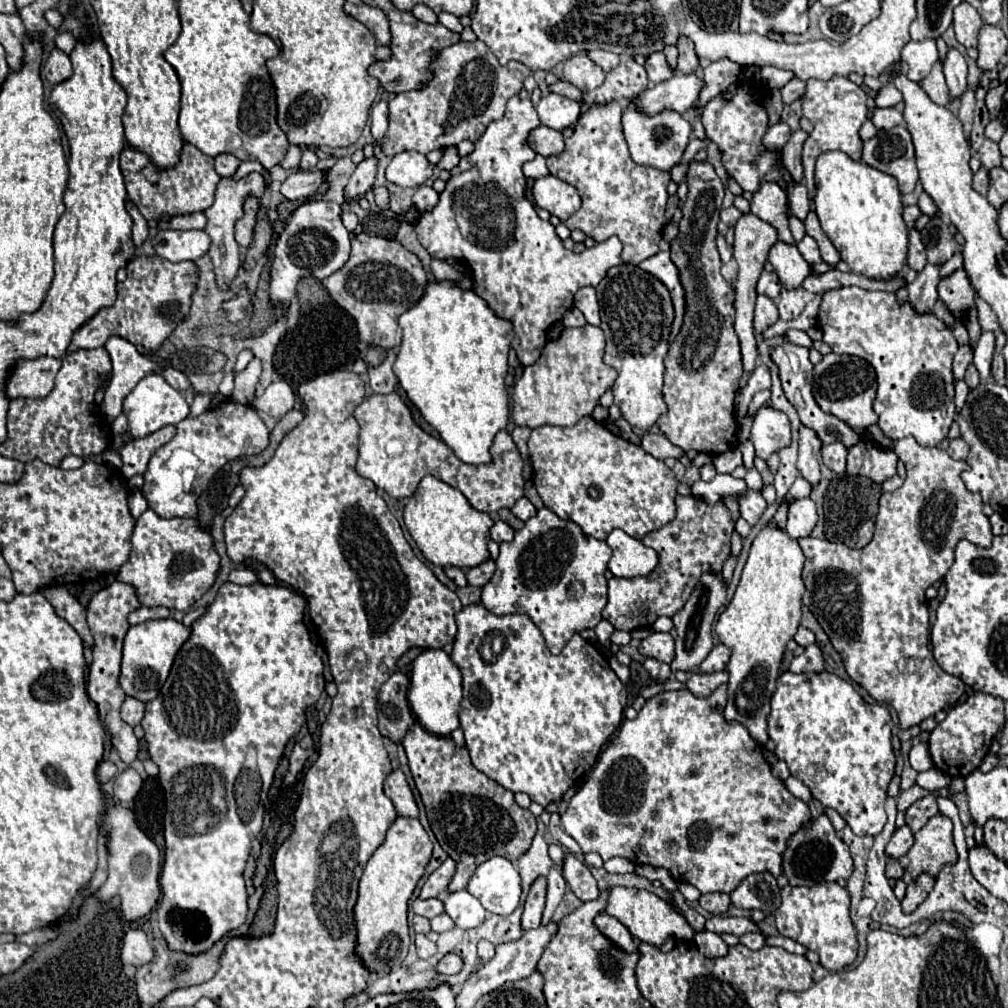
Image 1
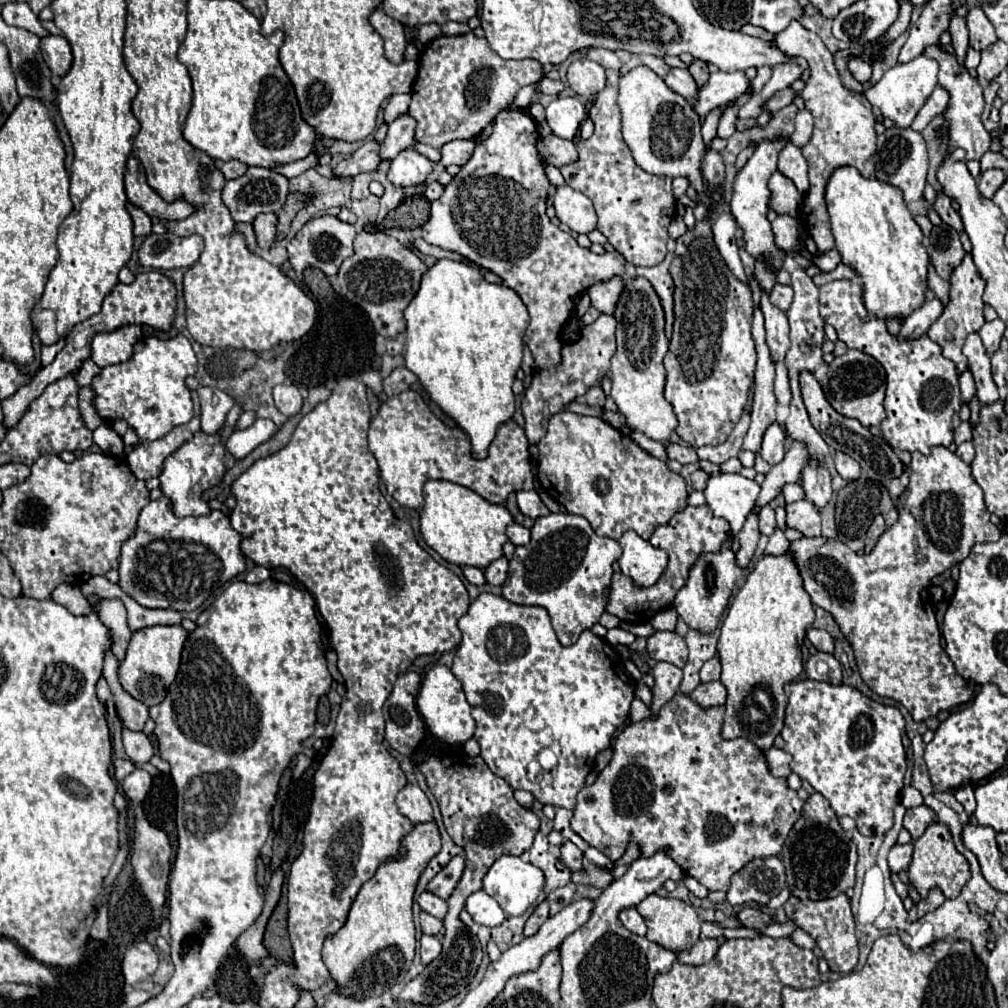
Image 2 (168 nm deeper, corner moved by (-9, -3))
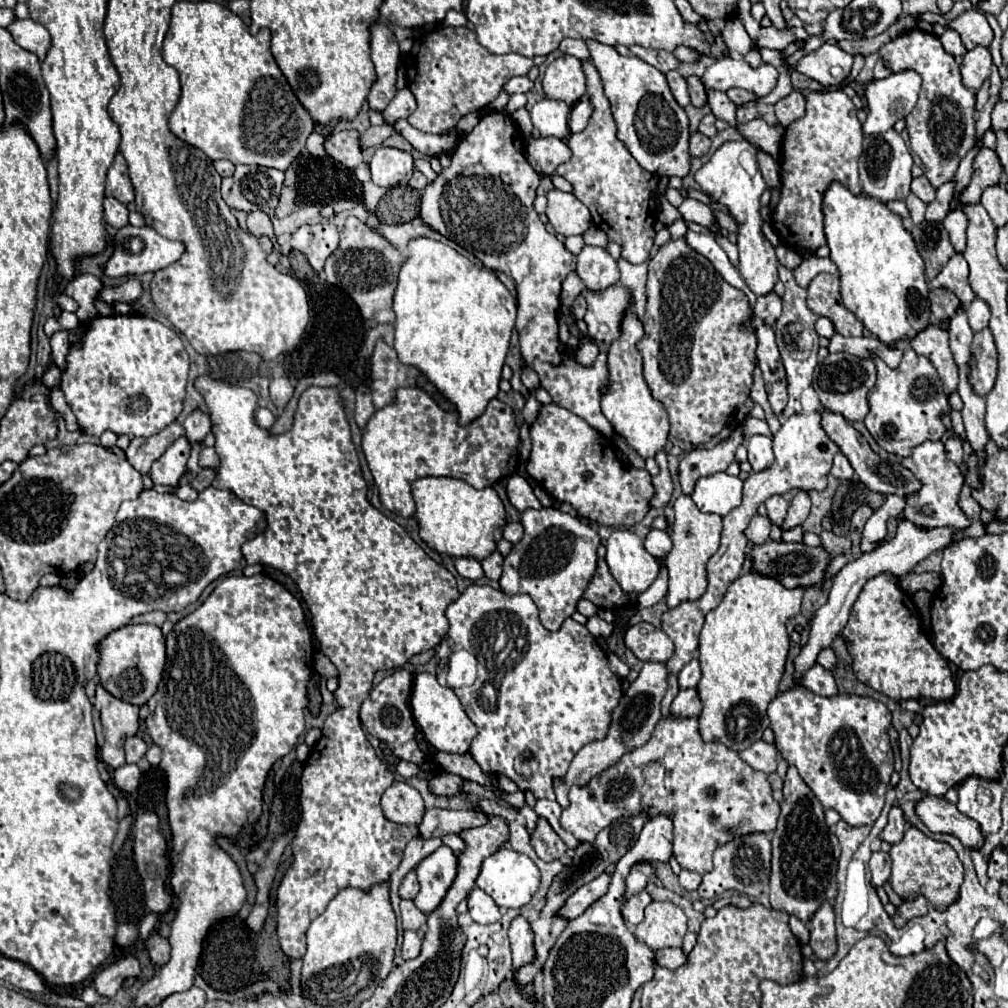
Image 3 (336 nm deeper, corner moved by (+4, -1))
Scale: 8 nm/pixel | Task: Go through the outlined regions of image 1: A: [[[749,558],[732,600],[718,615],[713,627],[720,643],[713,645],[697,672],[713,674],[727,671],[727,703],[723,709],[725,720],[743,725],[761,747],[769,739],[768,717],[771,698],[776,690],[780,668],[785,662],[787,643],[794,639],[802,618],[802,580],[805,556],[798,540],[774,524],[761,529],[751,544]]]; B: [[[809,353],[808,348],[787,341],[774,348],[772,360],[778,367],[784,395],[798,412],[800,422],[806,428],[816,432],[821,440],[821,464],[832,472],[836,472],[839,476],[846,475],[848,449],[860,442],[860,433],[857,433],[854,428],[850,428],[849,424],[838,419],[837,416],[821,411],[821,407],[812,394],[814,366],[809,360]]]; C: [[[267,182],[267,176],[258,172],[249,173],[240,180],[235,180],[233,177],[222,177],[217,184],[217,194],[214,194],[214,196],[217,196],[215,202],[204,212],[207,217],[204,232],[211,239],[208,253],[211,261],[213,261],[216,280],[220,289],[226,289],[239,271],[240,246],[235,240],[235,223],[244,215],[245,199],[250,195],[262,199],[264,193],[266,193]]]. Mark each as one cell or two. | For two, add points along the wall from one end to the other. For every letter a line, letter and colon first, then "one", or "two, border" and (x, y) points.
A: two, border (720, 643), (722, 642), (730, 650), (728, 662), (724, 666), (725, 670)
B: two, border (822, 445), (836, 440), (847, 449)
C: one

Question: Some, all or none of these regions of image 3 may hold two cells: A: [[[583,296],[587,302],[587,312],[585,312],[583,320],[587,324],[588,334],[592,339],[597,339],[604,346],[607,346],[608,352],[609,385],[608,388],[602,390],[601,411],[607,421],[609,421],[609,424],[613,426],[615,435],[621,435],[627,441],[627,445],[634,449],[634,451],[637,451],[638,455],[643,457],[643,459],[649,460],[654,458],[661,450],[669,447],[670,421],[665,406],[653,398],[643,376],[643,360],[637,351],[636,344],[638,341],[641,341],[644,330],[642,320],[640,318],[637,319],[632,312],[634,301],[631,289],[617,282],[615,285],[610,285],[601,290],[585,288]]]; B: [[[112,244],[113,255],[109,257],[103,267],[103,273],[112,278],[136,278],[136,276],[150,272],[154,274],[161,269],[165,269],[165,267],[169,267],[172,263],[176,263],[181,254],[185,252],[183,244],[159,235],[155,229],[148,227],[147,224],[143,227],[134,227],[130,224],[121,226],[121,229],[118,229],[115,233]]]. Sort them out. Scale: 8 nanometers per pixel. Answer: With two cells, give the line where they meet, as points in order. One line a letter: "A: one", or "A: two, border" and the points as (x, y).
A: two, border (632, 307), (624, 313), (620, 334), (606, 345)
B: one

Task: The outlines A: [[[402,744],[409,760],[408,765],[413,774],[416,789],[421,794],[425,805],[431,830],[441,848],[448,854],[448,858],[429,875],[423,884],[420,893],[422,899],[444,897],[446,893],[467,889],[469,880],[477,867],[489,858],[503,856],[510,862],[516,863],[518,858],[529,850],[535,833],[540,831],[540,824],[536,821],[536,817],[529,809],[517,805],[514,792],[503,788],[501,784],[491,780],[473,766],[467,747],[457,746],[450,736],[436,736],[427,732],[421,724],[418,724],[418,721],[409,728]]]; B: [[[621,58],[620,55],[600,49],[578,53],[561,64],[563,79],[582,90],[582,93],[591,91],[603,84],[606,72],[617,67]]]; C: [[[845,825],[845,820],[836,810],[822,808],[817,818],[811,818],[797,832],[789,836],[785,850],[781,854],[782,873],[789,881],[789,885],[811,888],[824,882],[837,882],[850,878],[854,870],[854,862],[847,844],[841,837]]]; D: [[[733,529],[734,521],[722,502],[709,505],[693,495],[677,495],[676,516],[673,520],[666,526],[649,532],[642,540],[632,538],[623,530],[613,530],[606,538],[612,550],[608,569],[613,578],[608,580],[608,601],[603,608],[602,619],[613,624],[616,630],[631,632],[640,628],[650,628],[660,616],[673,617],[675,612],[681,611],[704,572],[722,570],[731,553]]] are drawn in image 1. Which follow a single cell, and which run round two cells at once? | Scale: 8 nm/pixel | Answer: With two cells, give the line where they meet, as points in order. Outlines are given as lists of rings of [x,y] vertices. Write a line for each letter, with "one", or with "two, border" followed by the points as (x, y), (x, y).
A: two, border (448, 857), (455, 863), (455, 871), (446, 885), (446, 892)
B: two, border (586, 53), (595, 62), (605, 73)
C: two, border (822, 809), (832, 827), (840, 834)
D: two, border (641, 541), (658, 555), (657, 565), (646, 575), (634, 577), (613, 575)

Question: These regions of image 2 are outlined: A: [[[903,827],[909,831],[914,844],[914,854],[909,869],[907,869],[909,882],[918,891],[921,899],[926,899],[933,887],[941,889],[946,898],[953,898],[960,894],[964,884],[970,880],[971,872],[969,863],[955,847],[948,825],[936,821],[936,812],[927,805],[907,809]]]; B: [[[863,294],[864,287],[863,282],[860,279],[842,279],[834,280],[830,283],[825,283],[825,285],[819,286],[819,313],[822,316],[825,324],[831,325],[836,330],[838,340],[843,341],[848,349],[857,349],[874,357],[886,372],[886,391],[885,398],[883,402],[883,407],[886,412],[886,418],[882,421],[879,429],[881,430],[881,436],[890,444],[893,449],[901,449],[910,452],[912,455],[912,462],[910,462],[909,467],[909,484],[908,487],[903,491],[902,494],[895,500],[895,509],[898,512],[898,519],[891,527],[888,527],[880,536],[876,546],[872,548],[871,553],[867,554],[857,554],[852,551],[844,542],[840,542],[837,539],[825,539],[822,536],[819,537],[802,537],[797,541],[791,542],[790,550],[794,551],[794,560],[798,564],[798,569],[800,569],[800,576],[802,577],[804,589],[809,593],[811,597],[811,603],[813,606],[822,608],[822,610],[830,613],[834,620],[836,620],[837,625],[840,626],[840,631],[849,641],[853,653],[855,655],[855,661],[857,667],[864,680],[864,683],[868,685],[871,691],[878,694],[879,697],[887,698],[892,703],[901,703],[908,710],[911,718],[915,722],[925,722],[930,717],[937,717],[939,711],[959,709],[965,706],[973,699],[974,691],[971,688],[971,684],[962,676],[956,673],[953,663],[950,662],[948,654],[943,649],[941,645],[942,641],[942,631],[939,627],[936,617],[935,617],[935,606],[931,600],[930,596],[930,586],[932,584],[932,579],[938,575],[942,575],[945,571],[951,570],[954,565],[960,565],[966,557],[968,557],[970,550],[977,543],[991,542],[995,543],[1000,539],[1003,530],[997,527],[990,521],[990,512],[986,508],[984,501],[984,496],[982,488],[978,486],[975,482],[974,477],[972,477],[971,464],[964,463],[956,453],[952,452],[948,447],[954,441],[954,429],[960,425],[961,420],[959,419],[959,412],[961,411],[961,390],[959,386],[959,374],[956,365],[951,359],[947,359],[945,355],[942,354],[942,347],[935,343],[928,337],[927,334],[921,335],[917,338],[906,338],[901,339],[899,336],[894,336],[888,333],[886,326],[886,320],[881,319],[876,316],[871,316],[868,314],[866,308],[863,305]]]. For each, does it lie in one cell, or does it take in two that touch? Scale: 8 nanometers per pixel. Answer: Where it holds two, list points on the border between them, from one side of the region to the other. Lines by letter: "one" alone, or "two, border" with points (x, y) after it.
A: two, border (936, 821), (932, 822), (922, 834), (913, 840)
B: two, border (947, 447), (934, 446), (926, 455), (918, 450), (914, 450), (911, 453)

